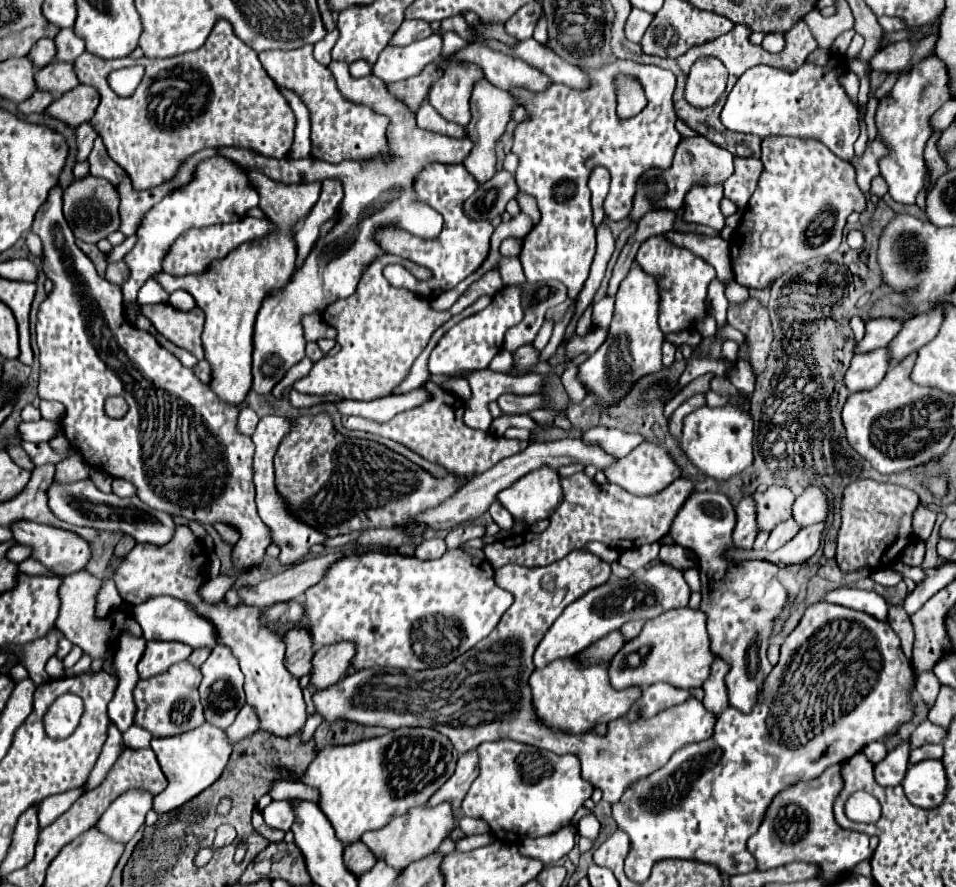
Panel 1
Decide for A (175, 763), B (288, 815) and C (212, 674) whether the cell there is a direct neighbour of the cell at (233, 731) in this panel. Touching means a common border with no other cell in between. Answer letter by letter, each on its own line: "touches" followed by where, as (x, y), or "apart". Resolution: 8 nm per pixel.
A: touches (228, 737)
B: apart
C: touches (235, 717)

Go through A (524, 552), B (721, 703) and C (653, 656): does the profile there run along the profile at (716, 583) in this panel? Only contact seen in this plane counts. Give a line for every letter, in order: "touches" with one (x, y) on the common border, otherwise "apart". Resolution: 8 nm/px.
A: touches (679, 511)
B: touches (724, 677)
C: touches (707, 631)

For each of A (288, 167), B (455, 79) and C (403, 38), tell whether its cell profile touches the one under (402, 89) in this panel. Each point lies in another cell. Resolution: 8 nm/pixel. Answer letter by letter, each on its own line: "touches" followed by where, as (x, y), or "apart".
A: touches (402, 80)
B: touches (432, 84)
C: apart

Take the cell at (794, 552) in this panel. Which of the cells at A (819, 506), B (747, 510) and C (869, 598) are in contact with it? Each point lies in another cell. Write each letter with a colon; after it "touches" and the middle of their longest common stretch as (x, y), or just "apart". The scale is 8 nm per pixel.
A: touches (813, 523)
B: touches (742, 548)
C: apart

